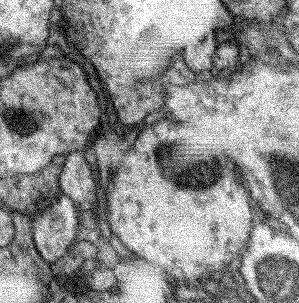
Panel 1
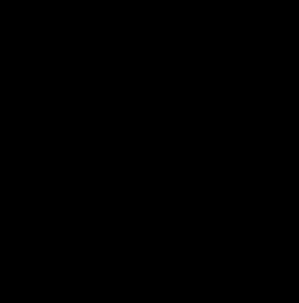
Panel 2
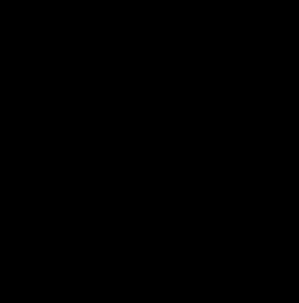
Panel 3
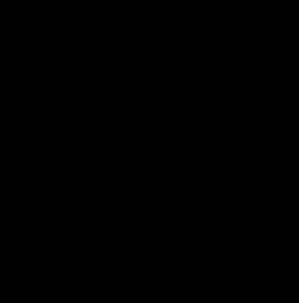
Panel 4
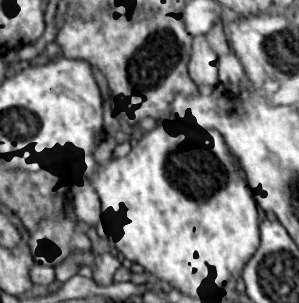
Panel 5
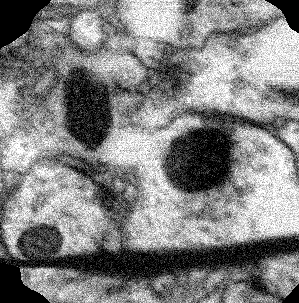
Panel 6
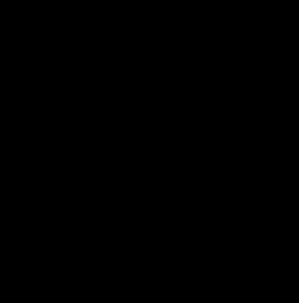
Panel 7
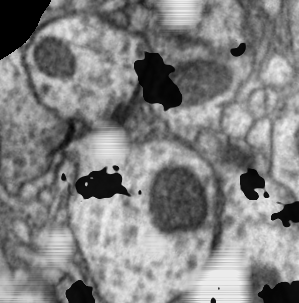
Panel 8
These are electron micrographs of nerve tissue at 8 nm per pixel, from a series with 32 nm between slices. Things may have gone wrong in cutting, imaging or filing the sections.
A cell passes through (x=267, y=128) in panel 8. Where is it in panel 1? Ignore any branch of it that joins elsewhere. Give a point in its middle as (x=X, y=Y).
(x=227, y=54)

